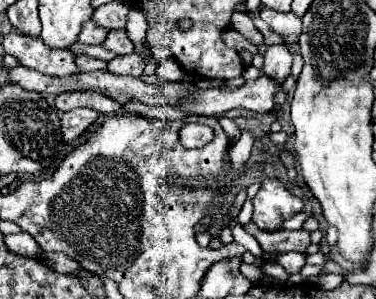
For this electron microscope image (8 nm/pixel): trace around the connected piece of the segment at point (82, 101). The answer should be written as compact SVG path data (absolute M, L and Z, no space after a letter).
M87 90L87 92L65 92L55 96L55 108L61 112L73 110L73 108L93 108L105 116L111 116L121 108L121 104L107 98L101 92Z

